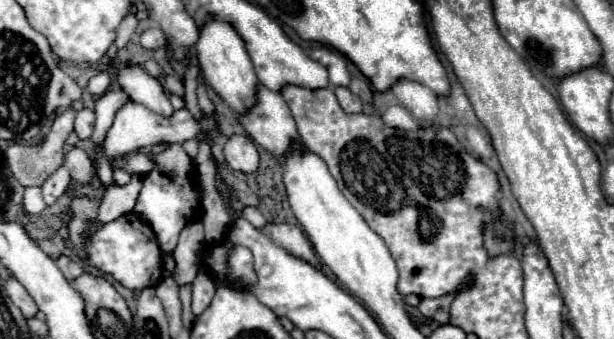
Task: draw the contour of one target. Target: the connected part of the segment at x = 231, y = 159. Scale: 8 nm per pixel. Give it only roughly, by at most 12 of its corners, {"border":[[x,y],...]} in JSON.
{"border":[[232,135],[224,157],[234,171],[256,171],[260,161],[246,135]]}

